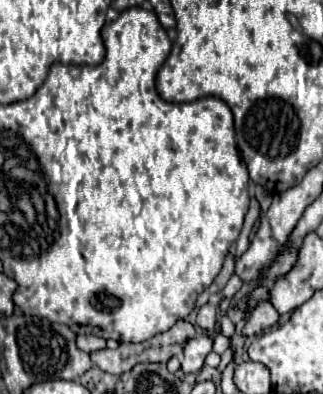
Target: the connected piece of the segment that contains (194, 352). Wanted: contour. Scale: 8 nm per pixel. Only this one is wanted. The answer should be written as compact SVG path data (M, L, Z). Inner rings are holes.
M201 335L201 337L191 339L183 351L183 361L181 361L183 373L197 373L203 367L203 361L211 353L211 349L213 349L211 337Z

